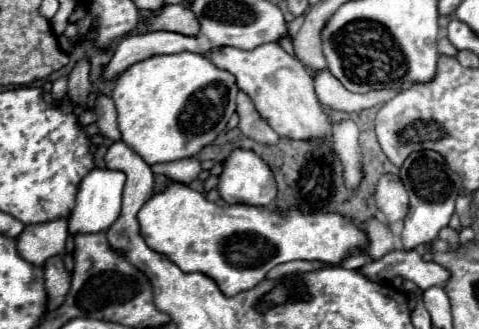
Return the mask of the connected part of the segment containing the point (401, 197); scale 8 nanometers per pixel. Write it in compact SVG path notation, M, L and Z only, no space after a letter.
M393 174L381 176L375 188L375 204L383 212L389 224L395 224L407 216L409 196L399 176L393 176Z

